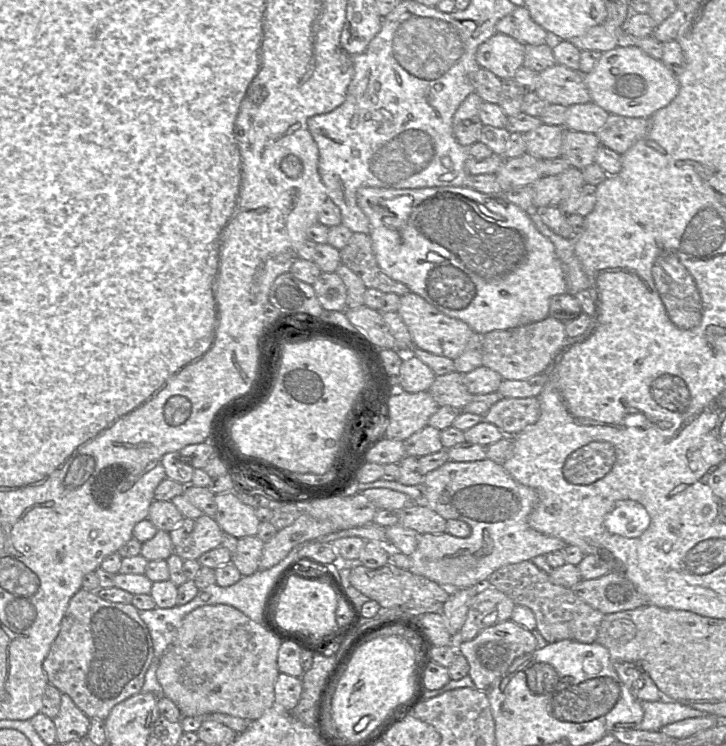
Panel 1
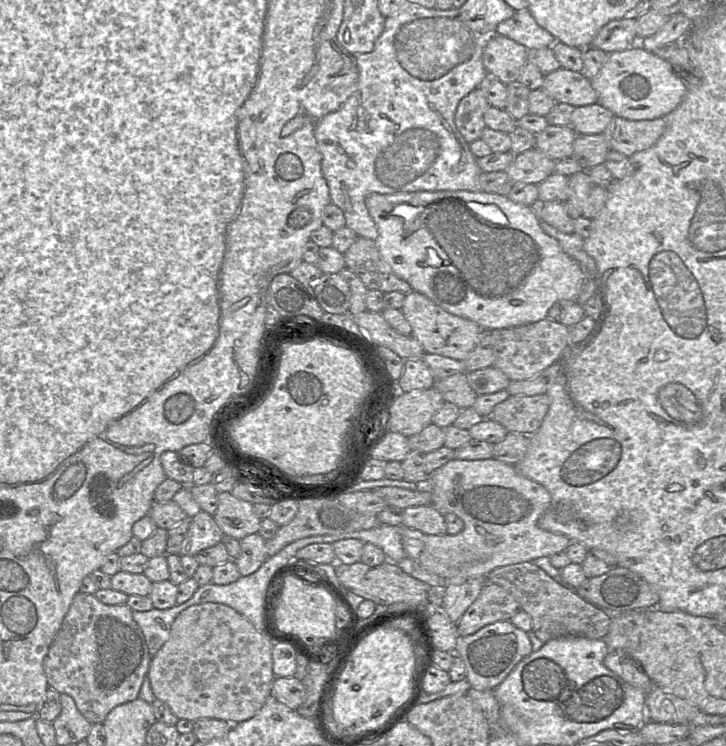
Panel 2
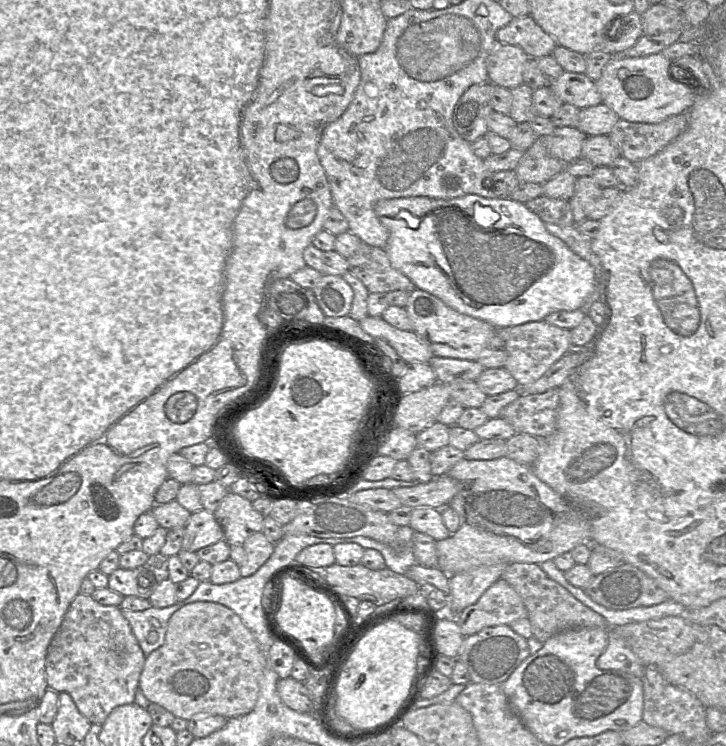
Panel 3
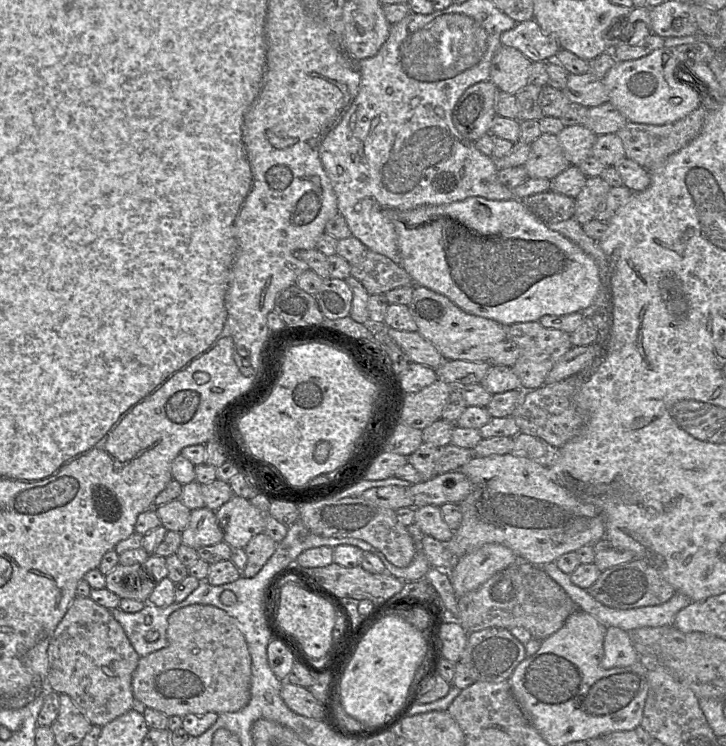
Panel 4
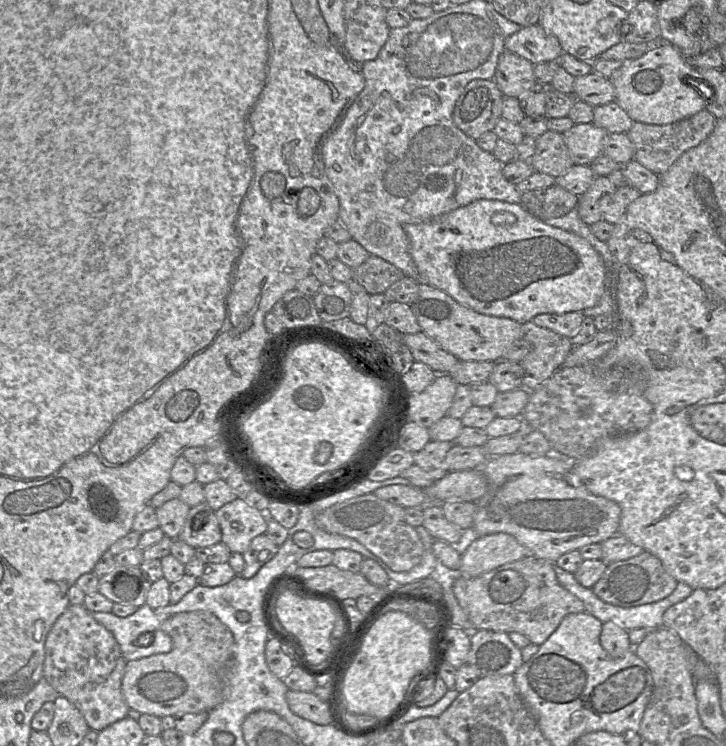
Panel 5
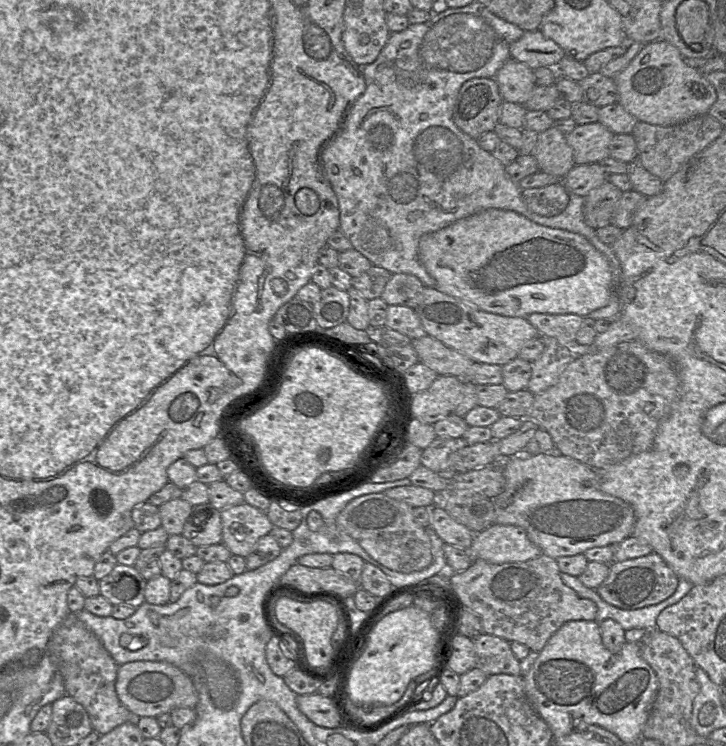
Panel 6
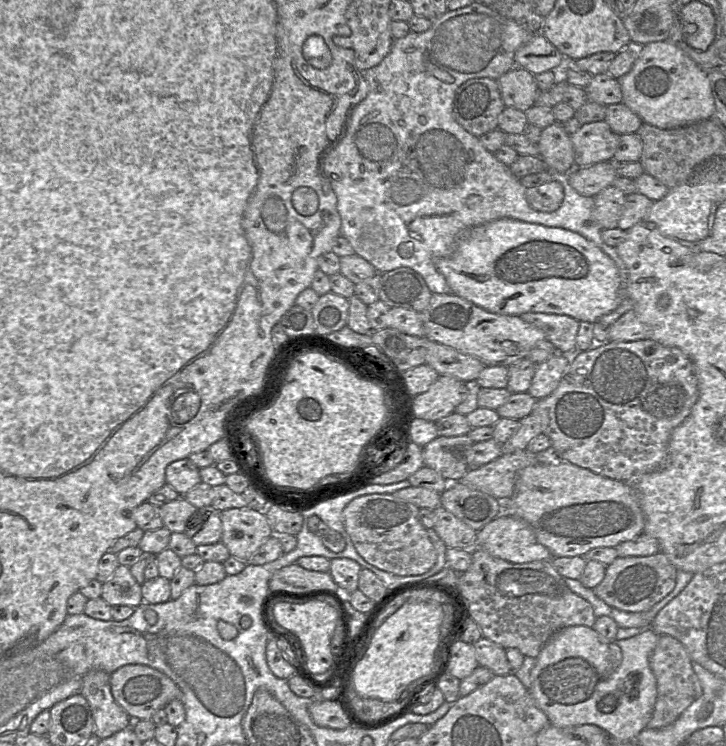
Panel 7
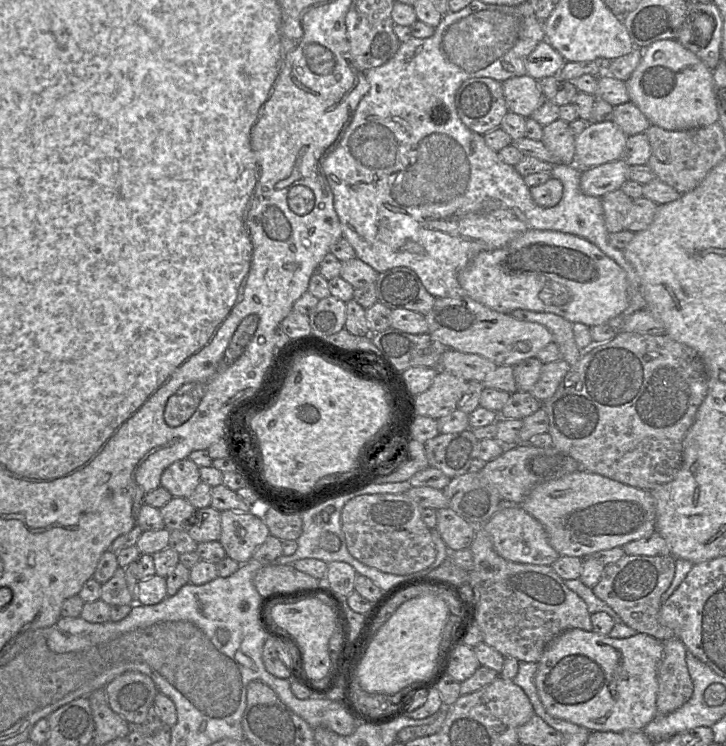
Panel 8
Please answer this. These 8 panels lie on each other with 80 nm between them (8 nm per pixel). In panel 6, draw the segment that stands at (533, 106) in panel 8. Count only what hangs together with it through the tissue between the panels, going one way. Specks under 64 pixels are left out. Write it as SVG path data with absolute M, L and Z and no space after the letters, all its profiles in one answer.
M513 58L502 65L494 78L506 102L524 105L536 87L533 69Z

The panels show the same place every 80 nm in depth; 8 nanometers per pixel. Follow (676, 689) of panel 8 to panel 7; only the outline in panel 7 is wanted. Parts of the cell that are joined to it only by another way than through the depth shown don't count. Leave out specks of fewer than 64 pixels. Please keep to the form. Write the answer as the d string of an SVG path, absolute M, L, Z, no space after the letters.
M659 636L658 643L651 653L649 661L656 678L657 696L647 728L660 729L676 721L683 711L702 695L702 687L693 670L693 662L687 650L681 642L672 636Z

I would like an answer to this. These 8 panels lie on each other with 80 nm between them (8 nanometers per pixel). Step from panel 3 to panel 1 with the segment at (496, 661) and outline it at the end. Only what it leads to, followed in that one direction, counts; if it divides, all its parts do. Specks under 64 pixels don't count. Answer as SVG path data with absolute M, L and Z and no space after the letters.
M511 619L485 628L470 641L461 642L453 637L452 647L466 657L469 664L468 675L473 680L475 688L484 692L488 691L492 683L509 668L515 659L538 648L532 632Z

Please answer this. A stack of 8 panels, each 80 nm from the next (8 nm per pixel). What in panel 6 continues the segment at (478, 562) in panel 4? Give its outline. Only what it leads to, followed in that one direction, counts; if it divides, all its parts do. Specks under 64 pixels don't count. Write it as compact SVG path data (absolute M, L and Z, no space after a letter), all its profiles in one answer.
M496 523L475 533L469 552L473 559L493 564L524 562L542 555L523 528Z

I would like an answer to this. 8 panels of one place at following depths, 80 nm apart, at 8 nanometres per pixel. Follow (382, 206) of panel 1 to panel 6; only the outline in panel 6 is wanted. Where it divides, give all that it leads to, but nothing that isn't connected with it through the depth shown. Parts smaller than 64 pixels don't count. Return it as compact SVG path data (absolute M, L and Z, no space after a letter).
M500 209L484 210L457 220L438 231L424 234L419 240L418 254L426 271L436 281L437 290L474 305L483 311L502 316L527 318L532 313L542 313L576 314L586 317L592 311L606 306L613 293L612 268L607 257L599 252L584 236L564 229L542 226L514 211Z

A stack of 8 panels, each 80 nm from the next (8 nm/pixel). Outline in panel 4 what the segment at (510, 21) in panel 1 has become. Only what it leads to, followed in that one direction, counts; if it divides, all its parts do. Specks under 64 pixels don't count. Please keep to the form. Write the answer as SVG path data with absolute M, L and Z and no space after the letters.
M534 19L517 23L501 35L501 45L515 48L531 62L555 60L560 51L557 40L545 34Z

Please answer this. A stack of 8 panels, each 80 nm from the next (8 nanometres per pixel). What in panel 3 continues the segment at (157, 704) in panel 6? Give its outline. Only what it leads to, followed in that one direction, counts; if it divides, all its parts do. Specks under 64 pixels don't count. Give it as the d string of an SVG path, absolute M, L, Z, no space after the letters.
M196 601L181 607L170 617L165 642L145 658L139 689L150 703L164 707L178 718L190 720L202 715L232 718L254 709L265 667L266 655L233 610L216 602Z

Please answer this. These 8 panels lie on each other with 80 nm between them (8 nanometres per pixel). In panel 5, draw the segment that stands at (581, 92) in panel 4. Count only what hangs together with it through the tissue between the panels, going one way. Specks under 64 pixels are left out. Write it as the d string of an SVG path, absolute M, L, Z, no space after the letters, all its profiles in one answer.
M592 71L575 78L573 97L596 107L615 101L615 88L609 78Z

